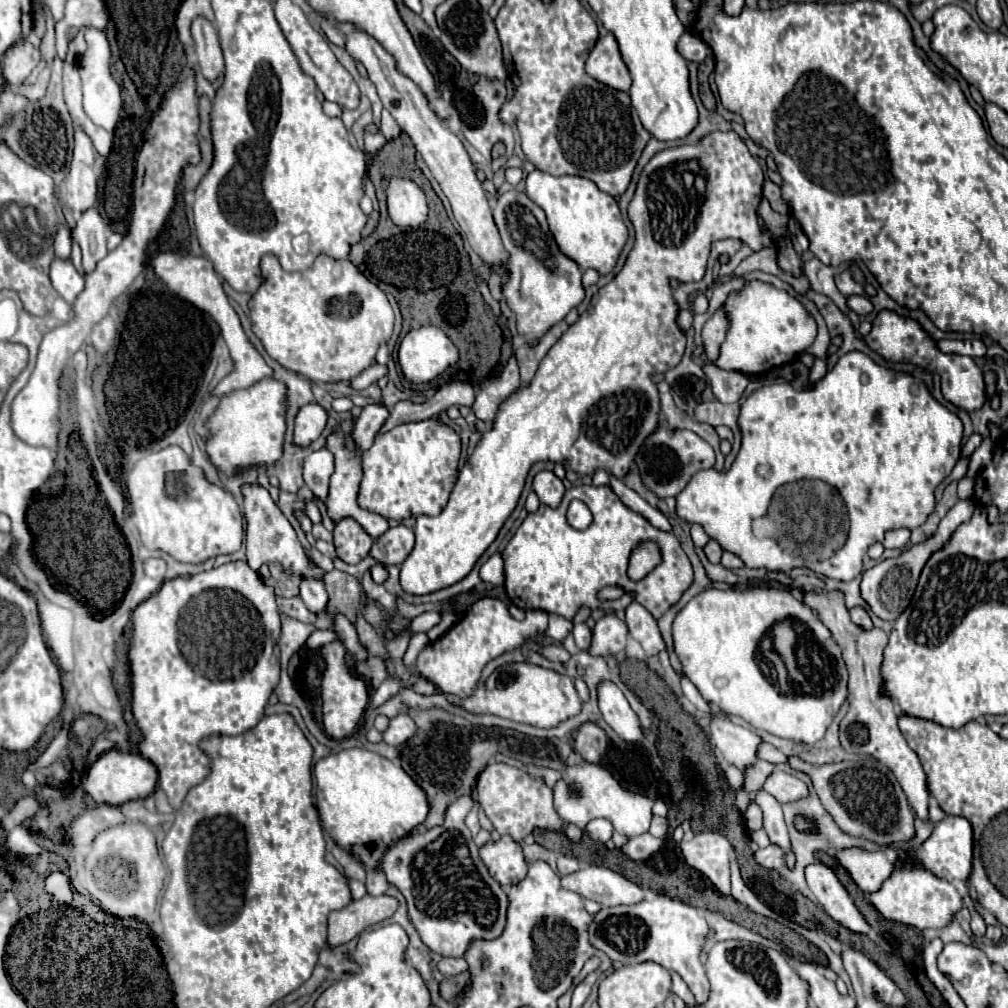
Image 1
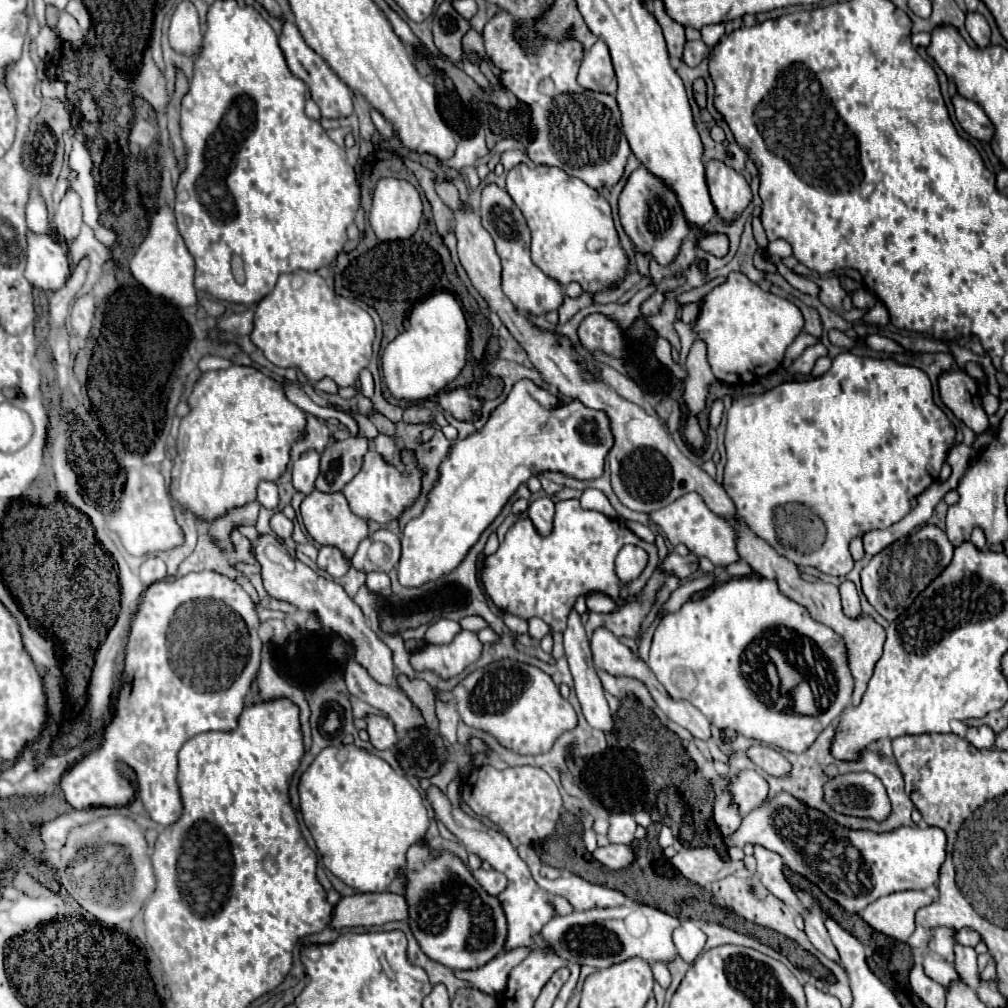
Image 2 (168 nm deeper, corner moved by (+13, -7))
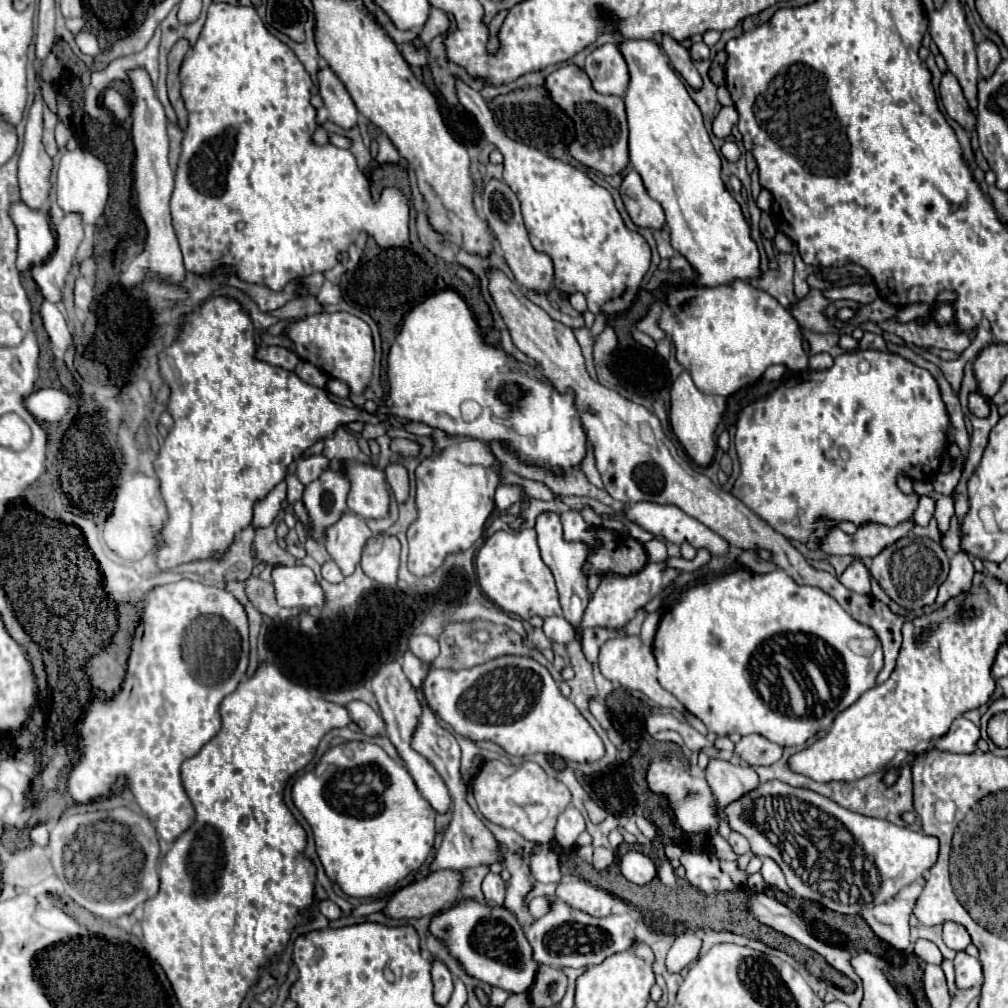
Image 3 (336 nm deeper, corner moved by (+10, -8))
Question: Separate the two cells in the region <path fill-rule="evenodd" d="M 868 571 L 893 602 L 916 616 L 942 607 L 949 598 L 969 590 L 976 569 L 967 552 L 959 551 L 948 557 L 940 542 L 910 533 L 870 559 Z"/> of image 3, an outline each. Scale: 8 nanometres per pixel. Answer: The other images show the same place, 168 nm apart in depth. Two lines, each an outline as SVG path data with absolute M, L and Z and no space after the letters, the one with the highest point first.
M913 533L886 546L880 554L877 554L877 556L873 557L868 562L870 577L873 577L879 582L879 586L893 602L897 603L901 608L909 610L911 615L913 615L914 611L921 612L923 609L936 602L941 584L945 582L949 570L950 557L948 557L947 551L945 551L945 548L940 542L931 540L931 538L924 538L924 536L916 536Z
M959 551L950 557L950 570L945 582L941 584L940 590L937 595L936 602L933 605L926 607L921 612L914 611L913 616L920 615L921 613L929 613L936 607L942 605L953 598L954 595L962 593L962 591L969 590L970 581L972 580L976 569L972 563L972 556L967 552Z

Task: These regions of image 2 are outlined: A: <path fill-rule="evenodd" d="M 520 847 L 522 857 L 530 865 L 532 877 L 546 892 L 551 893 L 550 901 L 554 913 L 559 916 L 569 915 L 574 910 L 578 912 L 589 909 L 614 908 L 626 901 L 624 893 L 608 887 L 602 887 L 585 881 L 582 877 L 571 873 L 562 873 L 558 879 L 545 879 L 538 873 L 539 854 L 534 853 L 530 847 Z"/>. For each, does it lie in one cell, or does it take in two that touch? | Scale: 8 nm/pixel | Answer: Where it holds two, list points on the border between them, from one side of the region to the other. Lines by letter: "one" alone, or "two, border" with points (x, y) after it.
A: two, border (551, 896), (555, 894), (563, 896), (575, 909)

